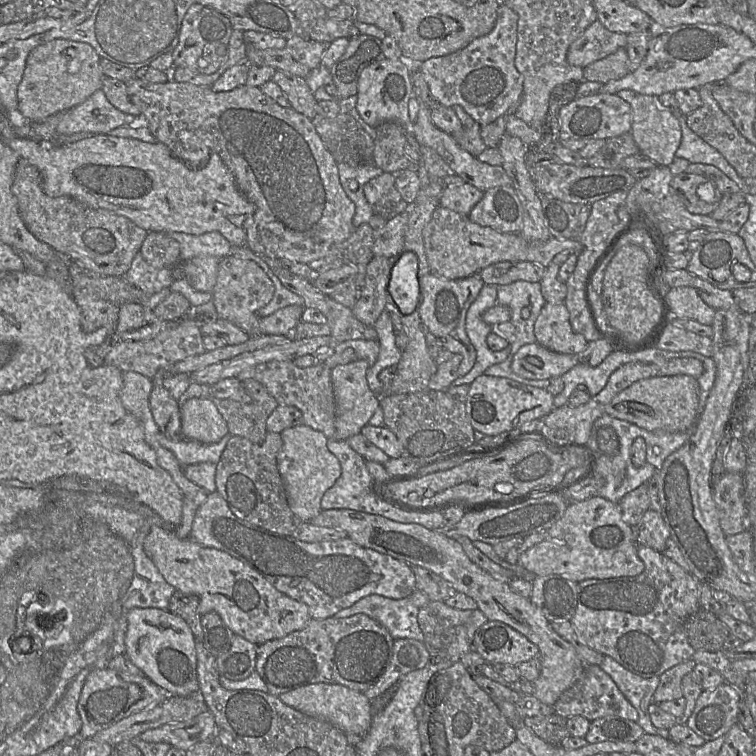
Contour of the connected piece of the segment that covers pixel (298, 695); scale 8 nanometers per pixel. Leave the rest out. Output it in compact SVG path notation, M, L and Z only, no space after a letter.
M316 683L283 693L278 698L308 716L325 720L344 733L364 736L372 723L372 702L364 693L340 684Z

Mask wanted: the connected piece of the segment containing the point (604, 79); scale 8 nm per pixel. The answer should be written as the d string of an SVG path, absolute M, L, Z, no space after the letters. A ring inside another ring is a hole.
M625 47L583 68L583 77L585 81L604 85L609 81L623 78L629 72L629 59Z

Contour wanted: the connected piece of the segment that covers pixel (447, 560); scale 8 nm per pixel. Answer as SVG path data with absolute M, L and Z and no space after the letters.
M351 509L322 510L310 522L316 526L345 531L348 538L364 548L389 555L410 566L423 567L441 576L457 592L475 600L478 608L488 620L503 622L524 635L539 649L541 672L533 682L533 695L542 703L554 706L562 693L580 678L585 666L573 645L553 630L550 621L531 602L530 598L515 593L510 588L509 582L495 579L473 563L455 539L427 529L420 524L399 523L380 515Z

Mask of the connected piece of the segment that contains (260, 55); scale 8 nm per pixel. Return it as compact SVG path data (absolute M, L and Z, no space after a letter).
M247 45L246 61L249 65L270 66L276 70L288 72L304 79L310 73L310 69L297 62L286 47L283 49L260 50Z

